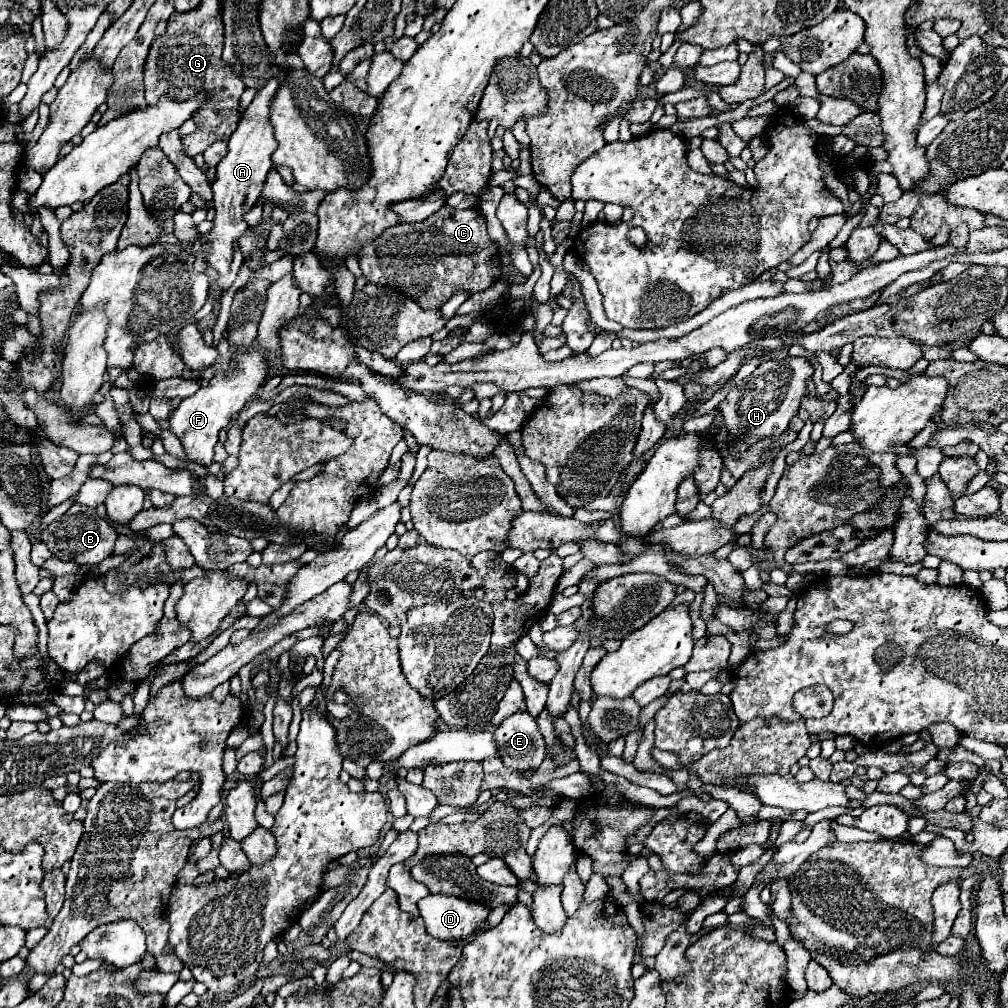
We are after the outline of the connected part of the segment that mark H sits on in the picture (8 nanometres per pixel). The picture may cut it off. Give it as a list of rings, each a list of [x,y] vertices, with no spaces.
[[[788,358],[788,360],[768,360],[762,362],[748,378],[740,380],[728,396],[712,410],[724,416],[726,428],[734,438],[730,444],[730,458],[738,458],[752,444],[768,436],[780,436],[788,430],[790,420],[796,416],[802,396],[806,394],[806,378],[810,378],[814,366],[806,358]]]

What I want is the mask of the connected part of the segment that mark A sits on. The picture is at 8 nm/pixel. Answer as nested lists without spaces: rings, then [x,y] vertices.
[[[272,78],[268,80],[254,96],[250,106],[246,108],[244,116],[238,122],[238,128],[232,132],[232,138],[228,142],[228,154],[218,164],[218,178],[212,184],[214,190],[214,228],[208,234],[202,234],[202,242],[196,242],[192,246],[192,254],[196,256],[196,270],[204,272],[208,266],[218,272],[216,284],[220,288],[230,288],[236,280],[236,274],[244,262],[240,250],[234,250],[234,242],[244,234],[248,228],[246,222],[242,222],[242,216],[252,208],[252,204],[258,200],[258,192],[262,192],[262,184],[266,180],[268,170],[272,168],[272,152],[276,150],[274,140],[274,128],[270,124],[270,104],[280,86],[280,80]]]

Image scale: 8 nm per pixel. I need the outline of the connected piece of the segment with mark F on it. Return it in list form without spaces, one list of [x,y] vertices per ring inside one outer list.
[[[246,348],[246,352],[238,350],[230,358],[230,366],[228,366],[226,374],[218,372],[208,382],[208,386],[200,388],[194,396],[182,400],[182,404],[170,418],[170,424],[172,424],[170,430],[180,438],[182,446],[188,454],[188,460],[196,460],[198,464],[212,462],[214,444],[218,442],[218,432],[222,430],[222,426],[228,424],[230,416],[236,414],[238,410],[242,410],[246,400],[250,400],[256,394],[256,390],[268,378],[268,372],[270,372],[268,360],[264,358],[264,354],[260,350],[256,350],[256,348]]]

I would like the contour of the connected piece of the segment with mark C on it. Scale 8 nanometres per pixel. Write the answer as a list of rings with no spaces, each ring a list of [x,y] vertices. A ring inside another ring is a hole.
[[[448,204],[422,222],[404,224],[404,226],[398,224],[398,226],[386,228],[376,240],[372,240],[370,244],[364,244],[358,250],[358,264],[368,282],[396,288],[402,294],[416,300],[426,310],[438,310],[456,290],[472,290],[472,292],[486,290],[502,274],[500,250],[498,250],[498,244],[492,242],[486,232],[486,218],[476,208],[456,210],[456,208],[450,208]]]

